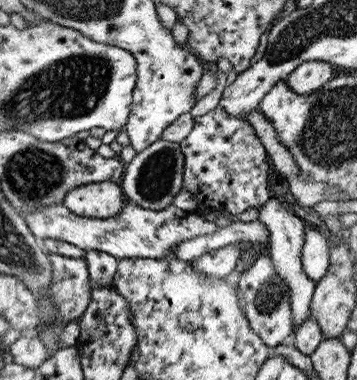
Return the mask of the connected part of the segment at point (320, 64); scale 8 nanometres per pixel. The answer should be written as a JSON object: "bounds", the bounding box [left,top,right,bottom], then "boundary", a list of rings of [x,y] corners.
{"bounds":[287,61,332,95],"boundary":[[[324,61],[300,63],[287,77],[289,88],[300,95],[308,95],[315,89],[320,89],[332,79],[332,64]]]}

